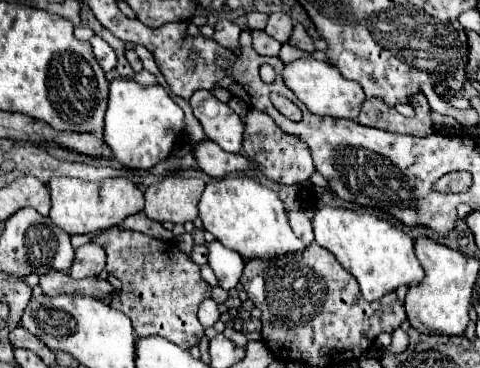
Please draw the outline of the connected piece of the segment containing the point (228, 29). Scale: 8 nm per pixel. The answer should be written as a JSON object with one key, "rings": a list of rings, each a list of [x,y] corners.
{"rings":[[[219,20],[219,22],[215,24],[213,40],[219,42],[221,46],[233,50],[233,52],[237,54],[237,52],[239,52],[239,34],[241,34],[241,28],[239,28],[235,22]]]}

